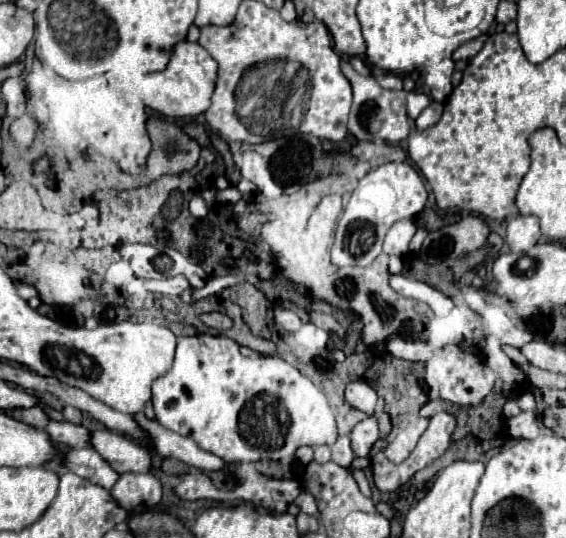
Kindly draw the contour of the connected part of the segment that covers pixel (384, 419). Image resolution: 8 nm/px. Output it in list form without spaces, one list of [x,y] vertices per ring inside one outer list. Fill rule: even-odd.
[[[380,410],[375,413],[375,417],[378,422],[380,437],[385,438],[392,429],[390,416],[385,411]]]

